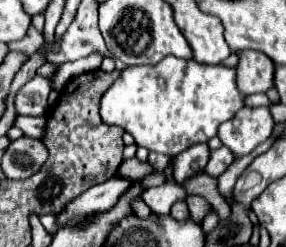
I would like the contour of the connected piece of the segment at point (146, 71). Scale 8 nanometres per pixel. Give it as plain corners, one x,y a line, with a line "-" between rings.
168,56
154,66
128,66
104,92
100,114
106,124
126,128
138,146
150,152
176,156
198,142
216,136
218,126
244,106
236,88
236,68
224,64
200,64

